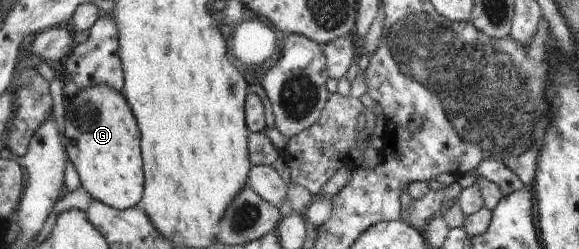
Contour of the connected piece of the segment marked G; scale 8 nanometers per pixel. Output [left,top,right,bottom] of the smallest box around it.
[61,85,145,210]

